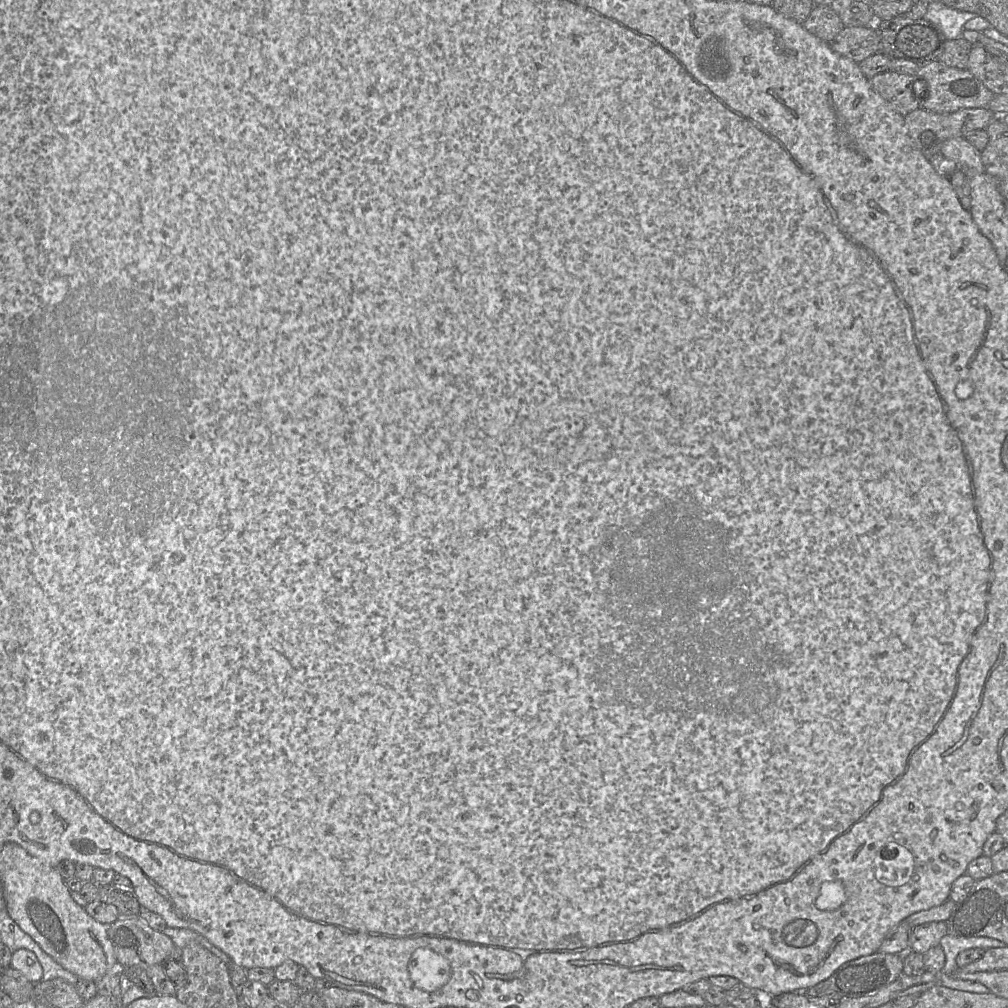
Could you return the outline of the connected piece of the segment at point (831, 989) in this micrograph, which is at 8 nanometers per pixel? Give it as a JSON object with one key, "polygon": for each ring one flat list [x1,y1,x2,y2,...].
{"polygon":[[876,951,868,956,851,960,838,968,829,978,803,991,808,996,838,993,851,998,871,995,895,981,903,969,903,954,887,954]]}

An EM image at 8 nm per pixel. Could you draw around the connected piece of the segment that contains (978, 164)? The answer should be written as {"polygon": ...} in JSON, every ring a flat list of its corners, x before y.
{"polygon":[[964,137,951,138,942,143,940,153,960,165,969,174,985,173,981,160,981,151,978,151]]}

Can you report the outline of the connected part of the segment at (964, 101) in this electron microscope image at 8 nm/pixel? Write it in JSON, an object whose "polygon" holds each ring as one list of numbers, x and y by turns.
{"polygon":[[933,61,920,67,915,80,925,80,929,86,929,96,921,103,921,108,937,114,953,113,965,108,988,108,994,94,967,69,949,67,940,61]]}

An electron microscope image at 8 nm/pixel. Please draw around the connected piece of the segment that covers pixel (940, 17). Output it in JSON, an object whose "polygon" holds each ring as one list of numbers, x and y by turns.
{"polygon":[[931,2,923,19,937,26,946,40,955,40,963,36,965,23,976,17,974,13,959,11,940,2]]}

